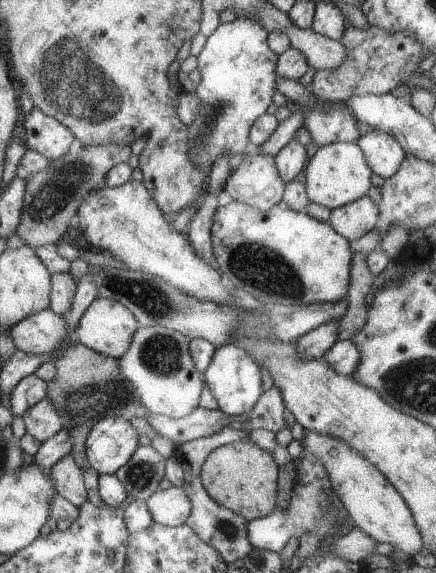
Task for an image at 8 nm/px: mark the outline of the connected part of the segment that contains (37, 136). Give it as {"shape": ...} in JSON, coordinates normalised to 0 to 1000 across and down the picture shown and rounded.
{"shape":[[[80,190],[57,201],[53,220],[62,227],[60,258],[112,277],[135,277],[156,269],[172,244],[170,232],[128,208]]]}

